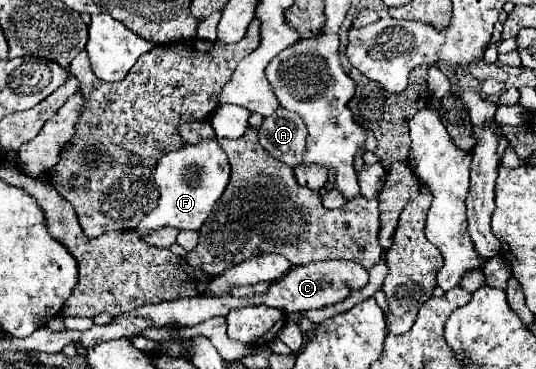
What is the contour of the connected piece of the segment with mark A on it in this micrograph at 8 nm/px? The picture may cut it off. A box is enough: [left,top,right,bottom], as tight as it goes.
[259,107,307,167]

